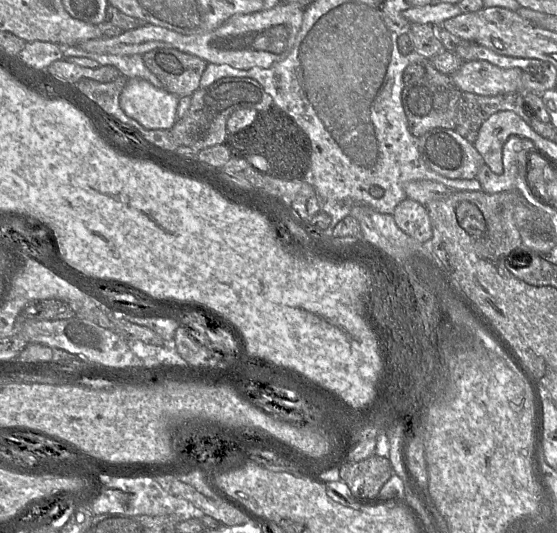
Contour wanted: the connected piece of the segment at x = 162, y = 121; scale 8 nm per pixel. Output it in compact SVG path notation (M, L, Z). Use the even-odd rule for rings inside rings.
M142 78L128 79L120 95L120 107L131 118L149 130L170 130L176 122L179 97L163 88L156 88Z

